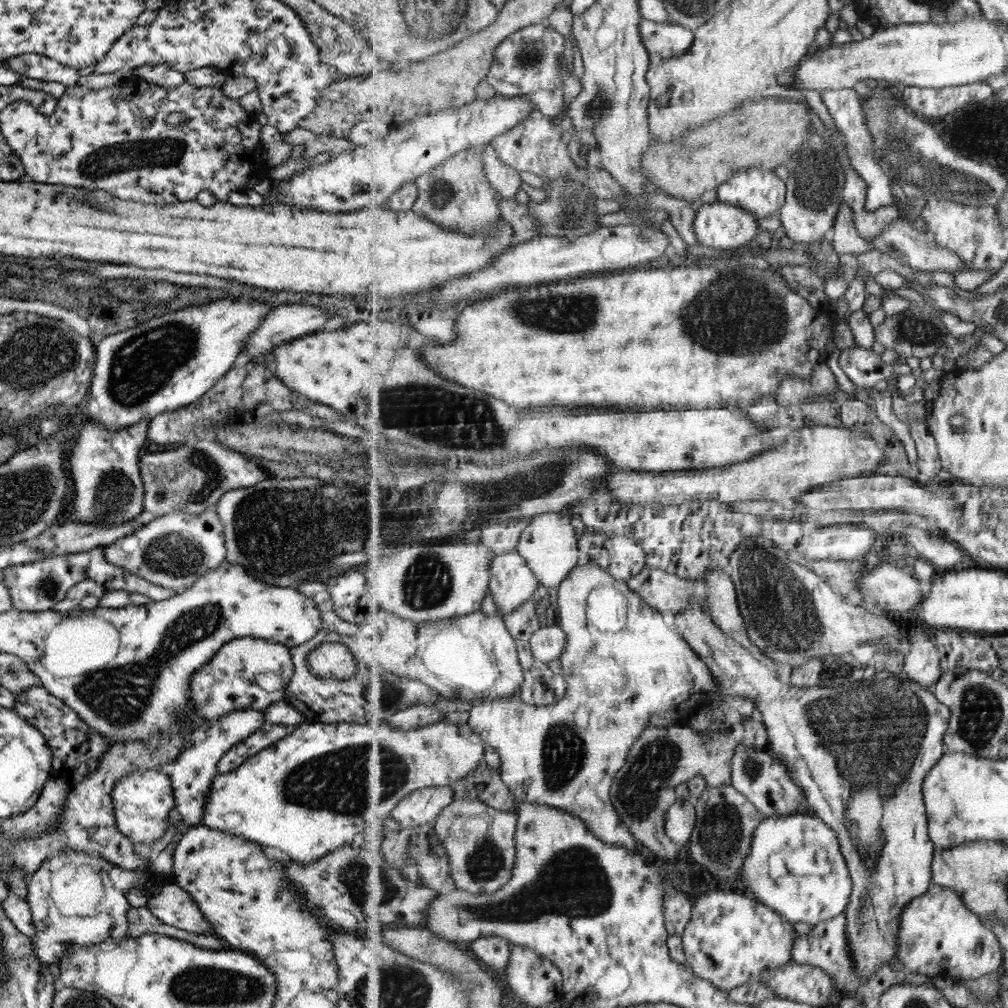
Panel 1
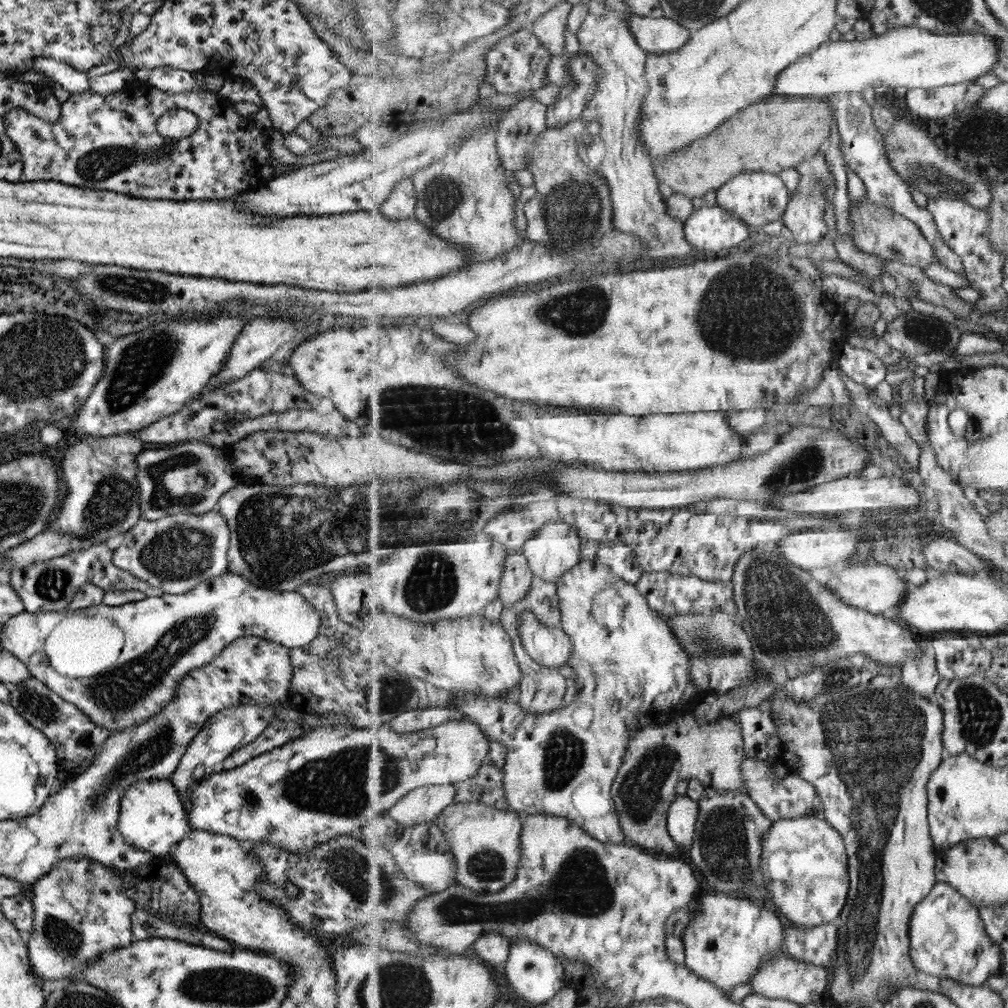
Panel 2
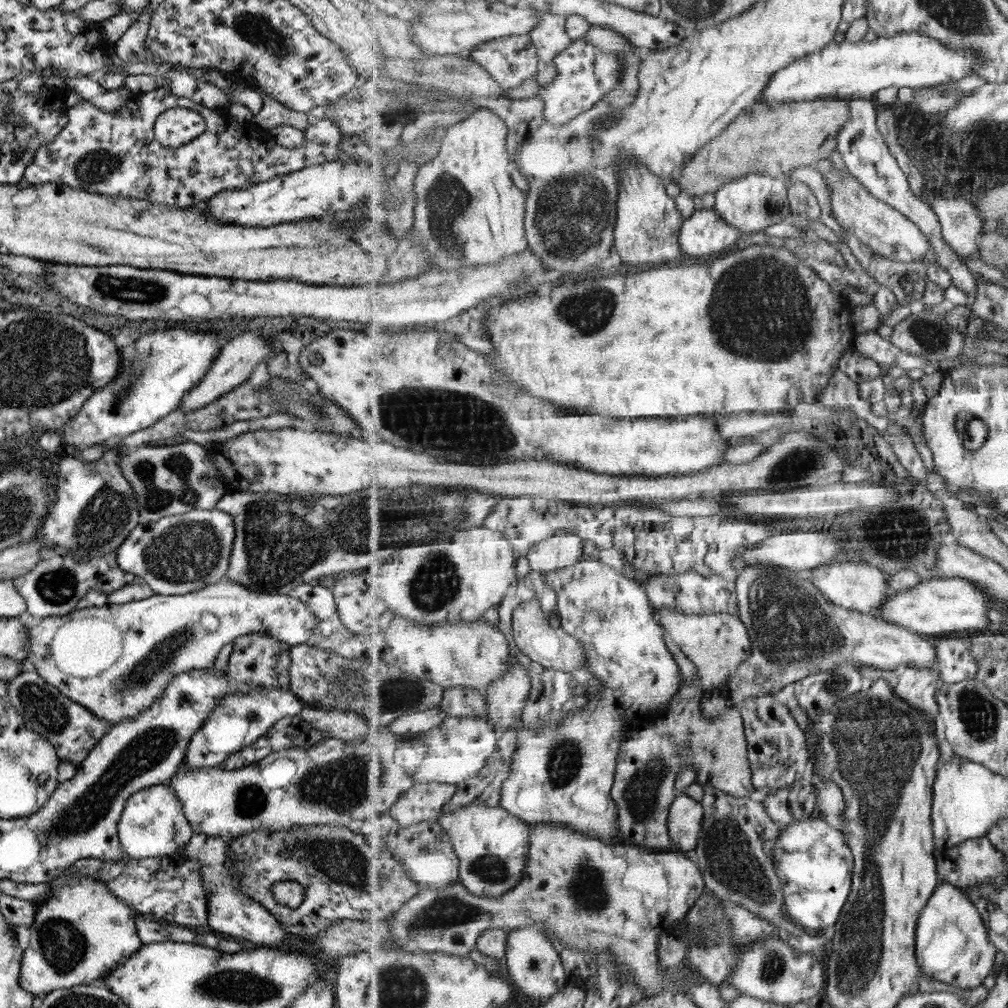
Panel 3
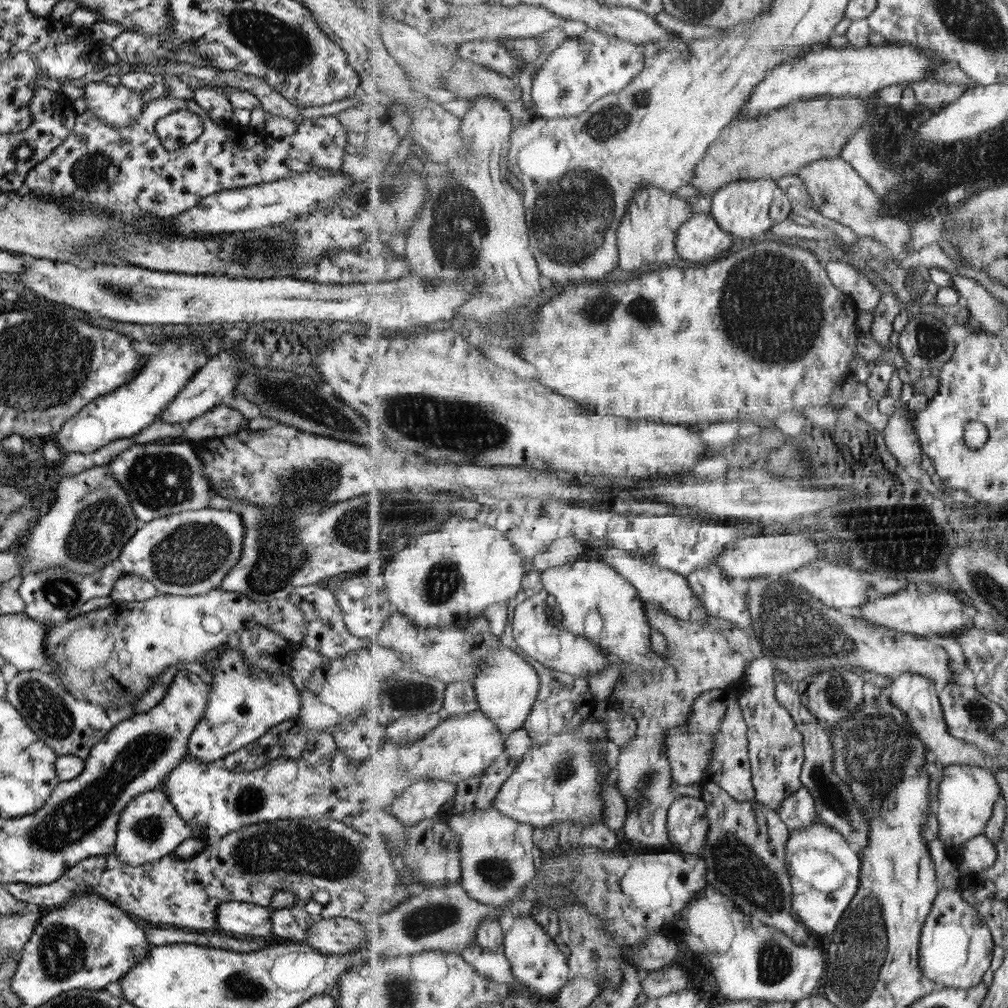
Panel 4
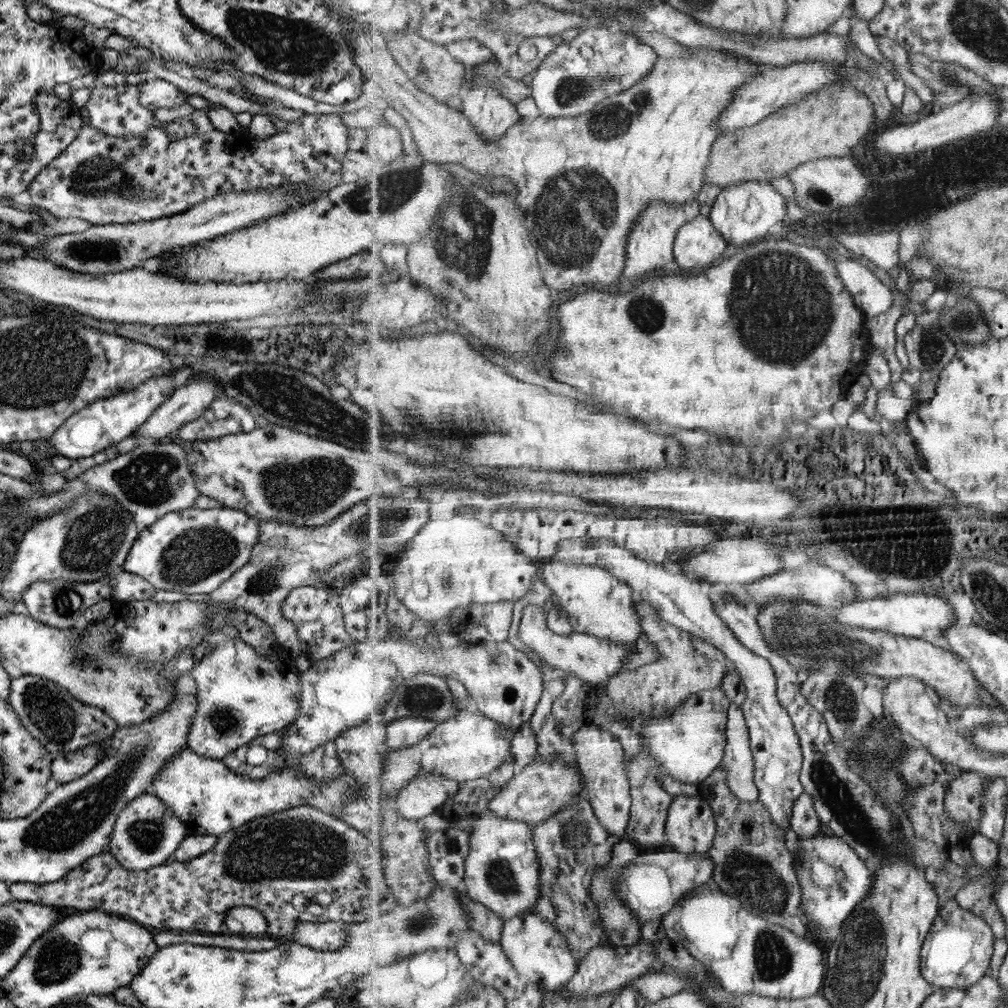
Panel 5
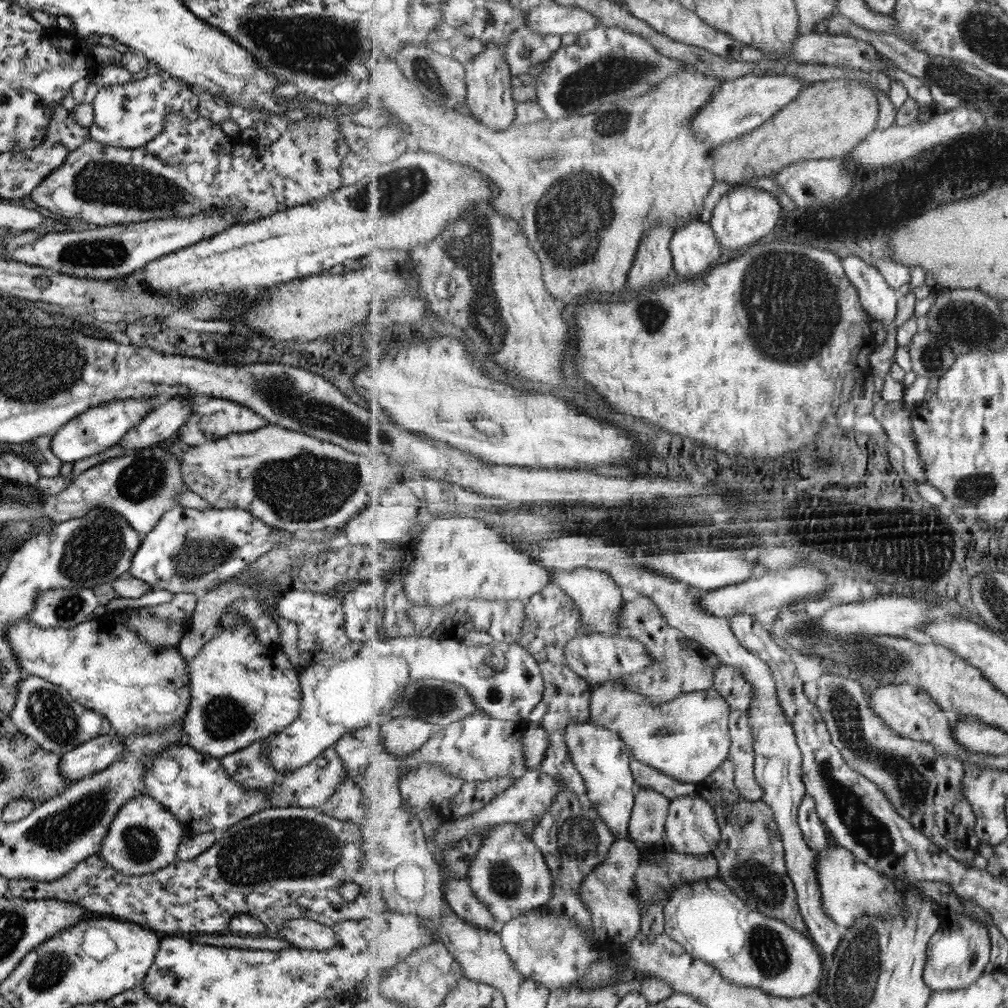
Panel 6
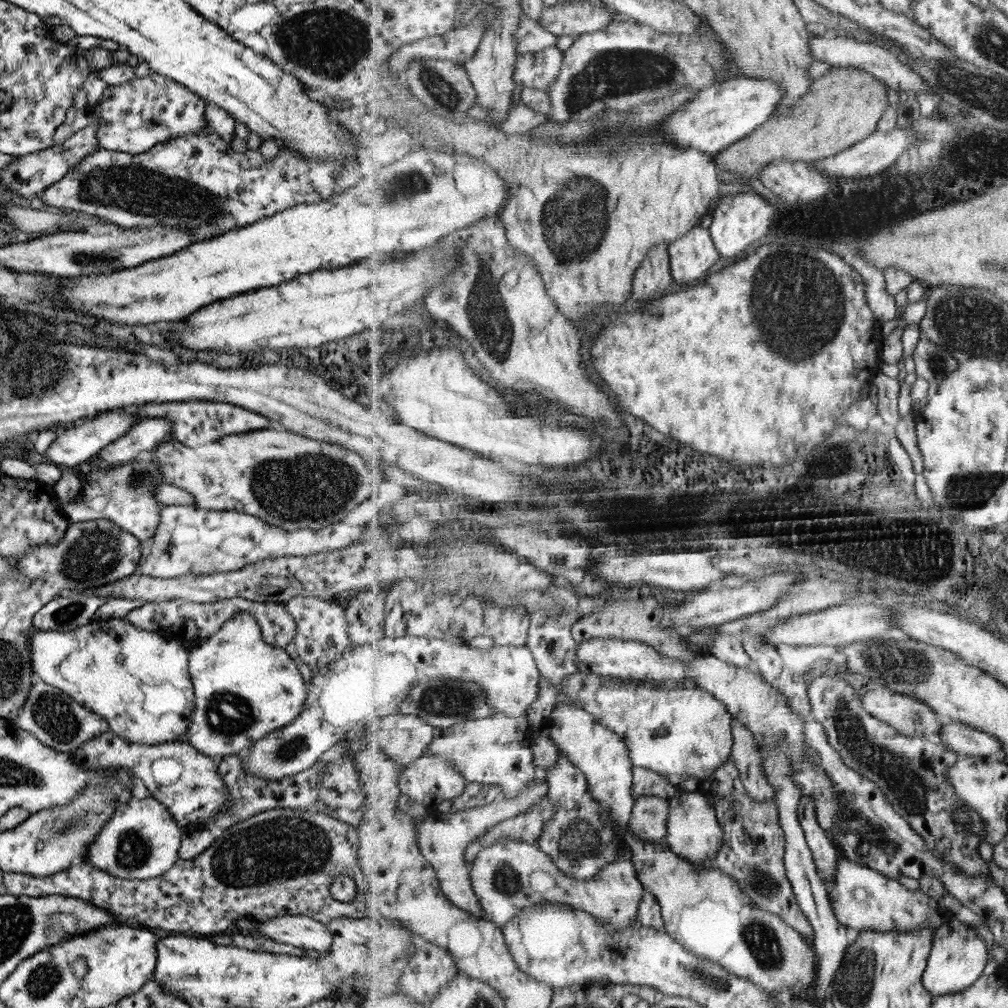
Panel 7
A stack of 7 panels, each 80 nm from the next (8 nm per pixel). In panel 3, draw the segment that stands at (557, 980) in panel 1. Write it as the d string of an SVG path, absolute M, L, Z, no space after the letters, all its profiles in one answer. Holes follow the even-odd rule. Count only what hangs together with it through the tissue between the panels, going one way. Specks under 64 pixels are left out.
M522 927L508 933L505 966L519 991L531 998L551 998L570 981L560 952L551 939L535 927Z

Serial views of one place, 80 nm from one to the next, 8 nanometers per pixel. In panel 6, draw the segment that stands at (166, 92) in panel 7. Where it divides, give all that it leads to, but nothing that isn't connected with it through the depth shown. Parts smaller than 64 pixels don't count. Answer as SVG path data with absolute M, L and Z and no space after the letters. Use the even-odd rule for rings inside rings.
M149 73L141 80L129 80L123 84L98 86L94 99L93 121L88 127L91 140L119 148L137 148L156 137L164 125L167 114L187 118L189 112L197 112L197 95L179 80L161 74Z

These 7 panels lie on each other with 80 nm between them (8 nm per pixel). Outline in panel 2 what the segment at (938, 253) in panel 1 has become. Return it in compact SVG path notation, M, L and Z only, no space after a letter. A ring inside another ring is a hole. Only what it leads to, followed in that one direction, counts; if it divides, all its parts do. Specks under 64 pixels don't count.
M868 197L860 202L852 202L851 200L851 207L851 234L853 234L854 243L863 252L879 255L888 260L906 262L923 269L938 262L935 247L912 220L897 214L891 208L879 207L868 200Z

